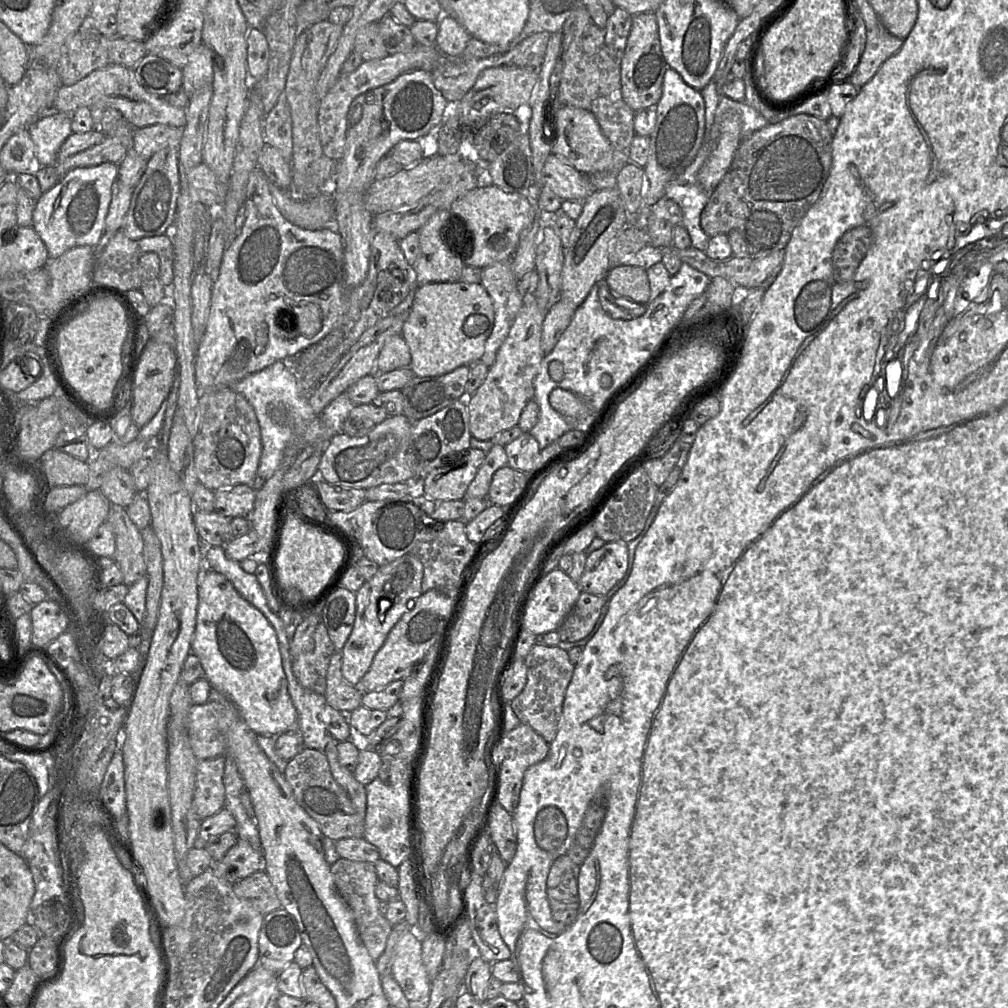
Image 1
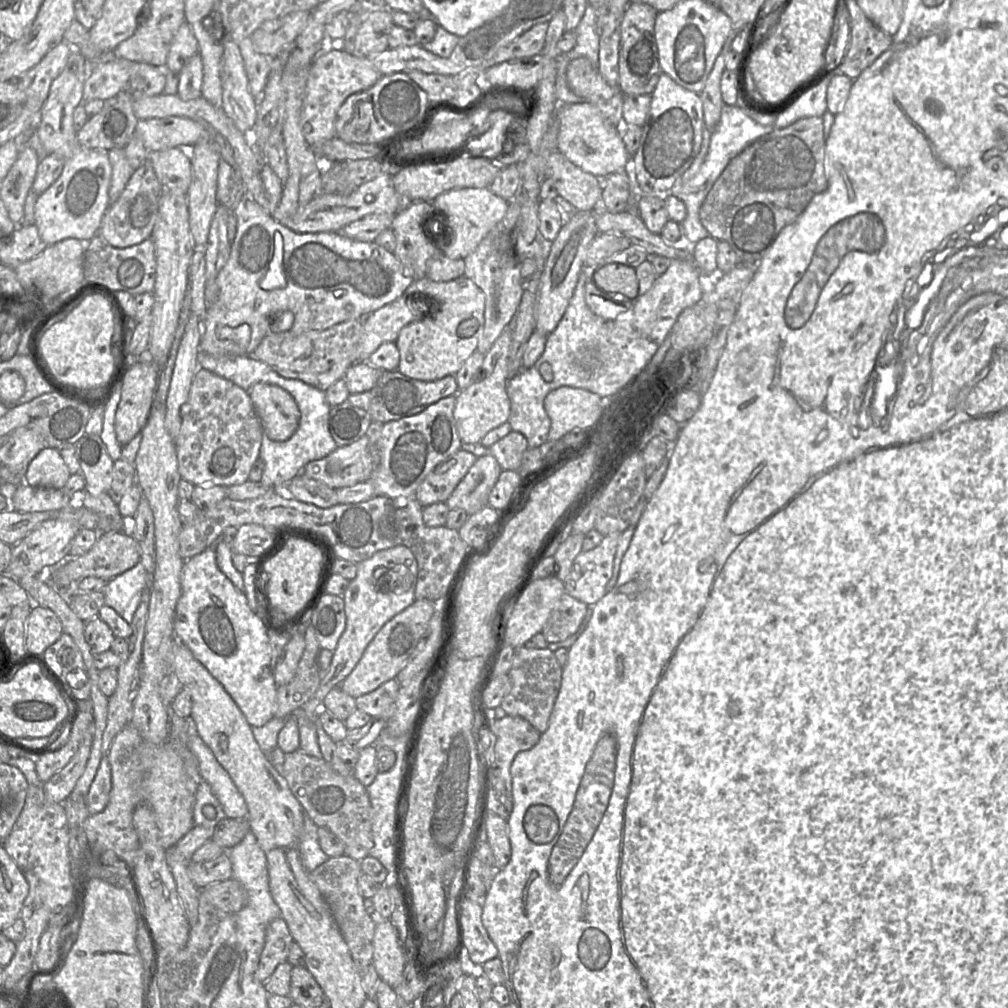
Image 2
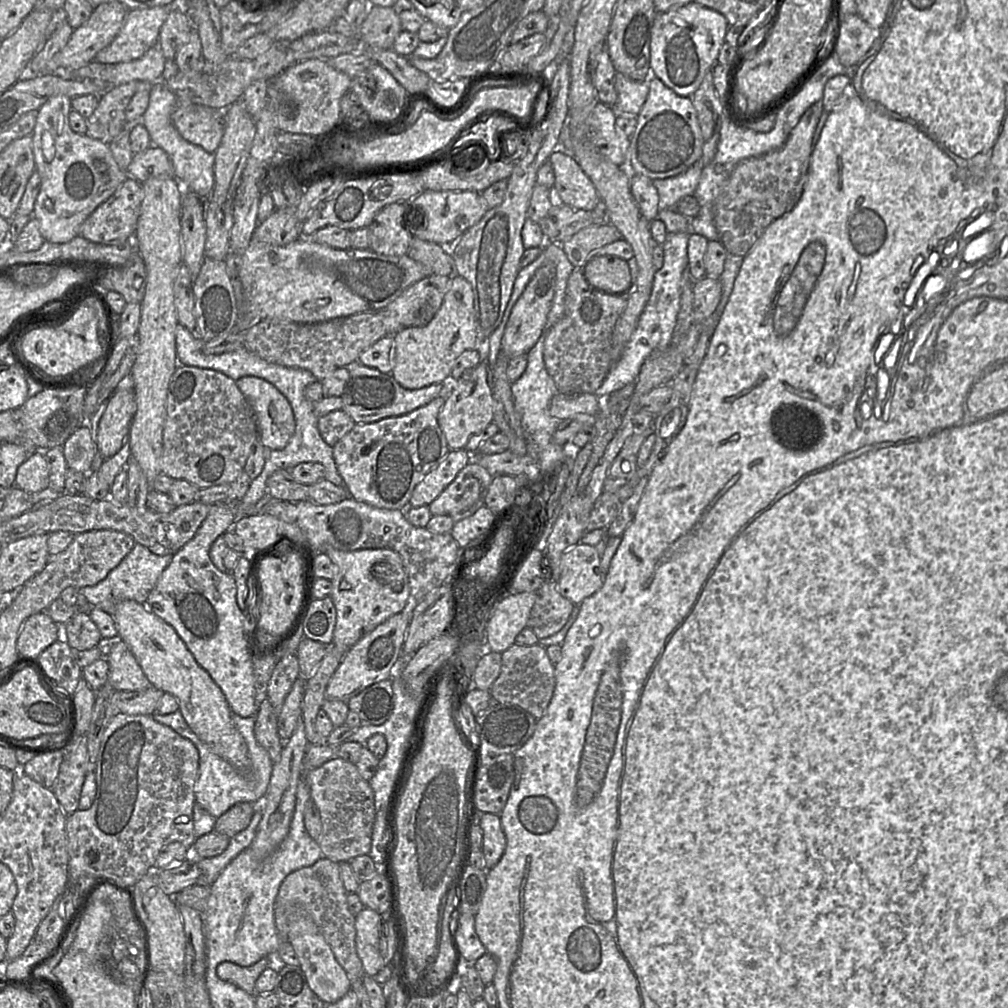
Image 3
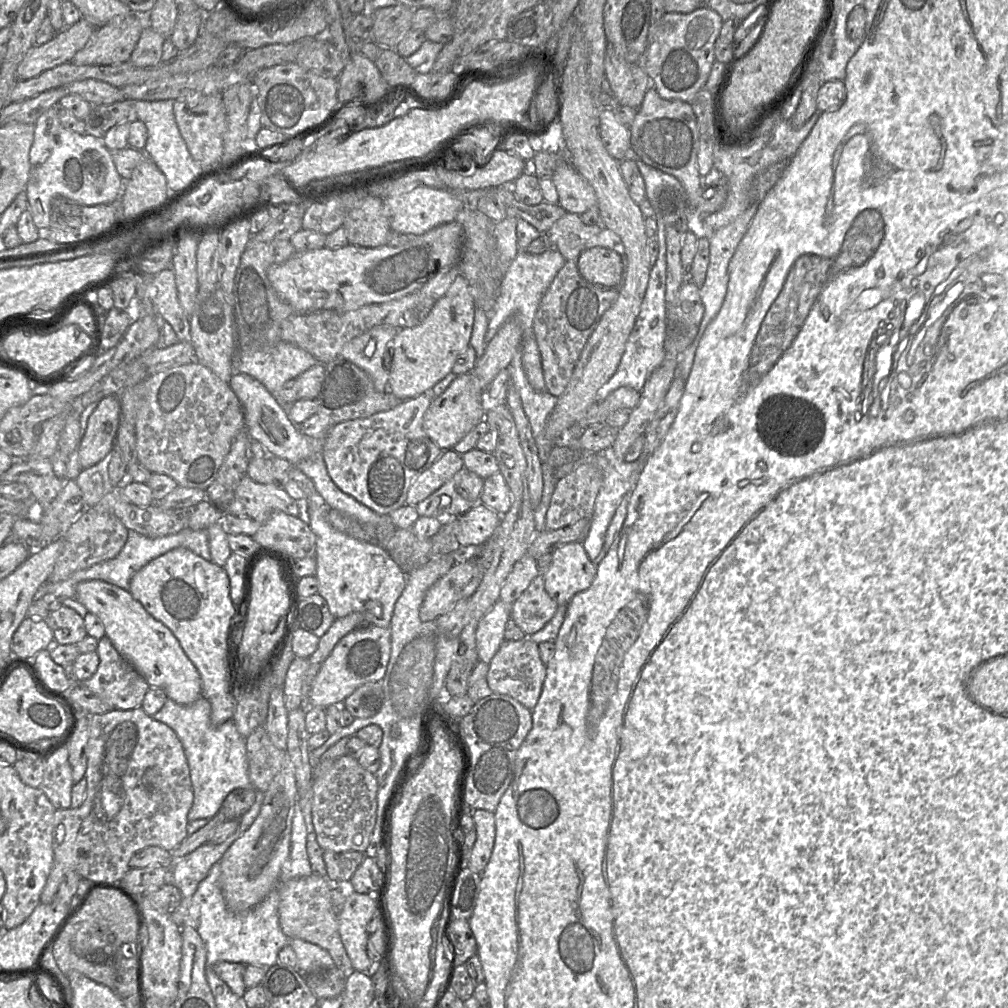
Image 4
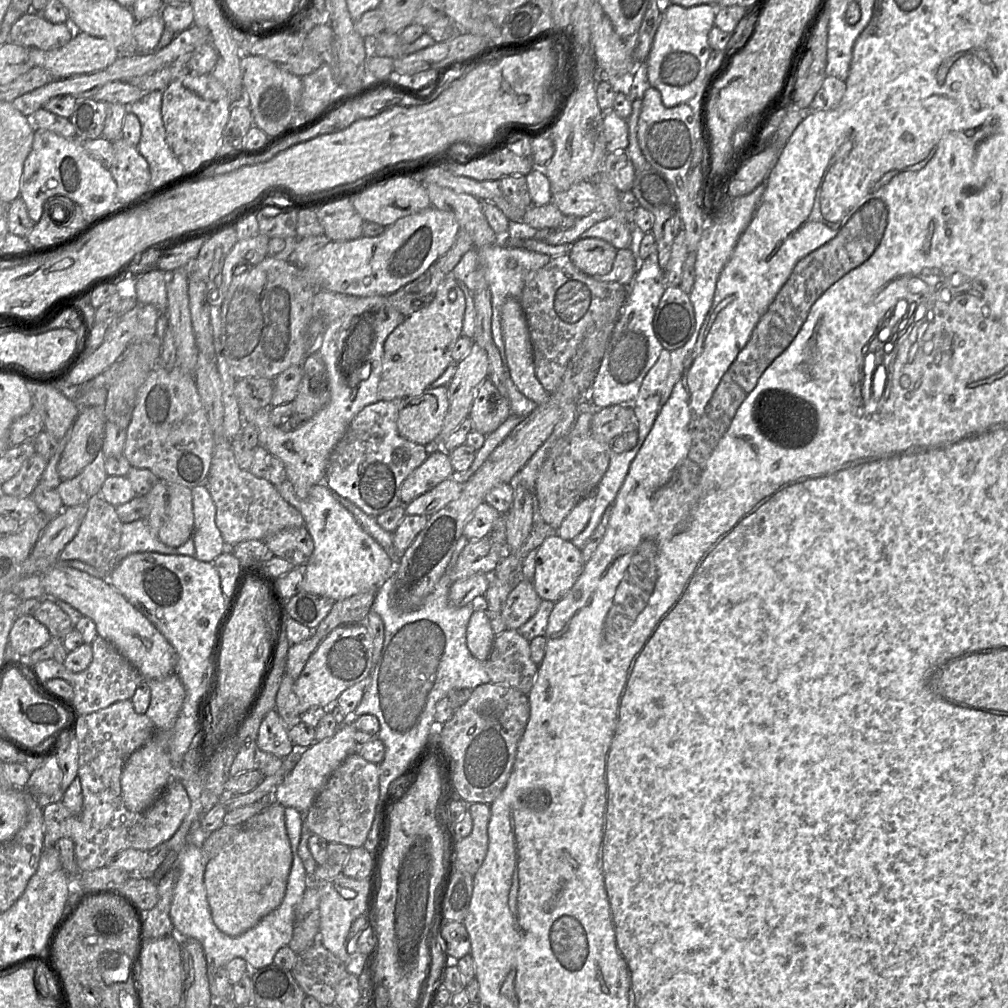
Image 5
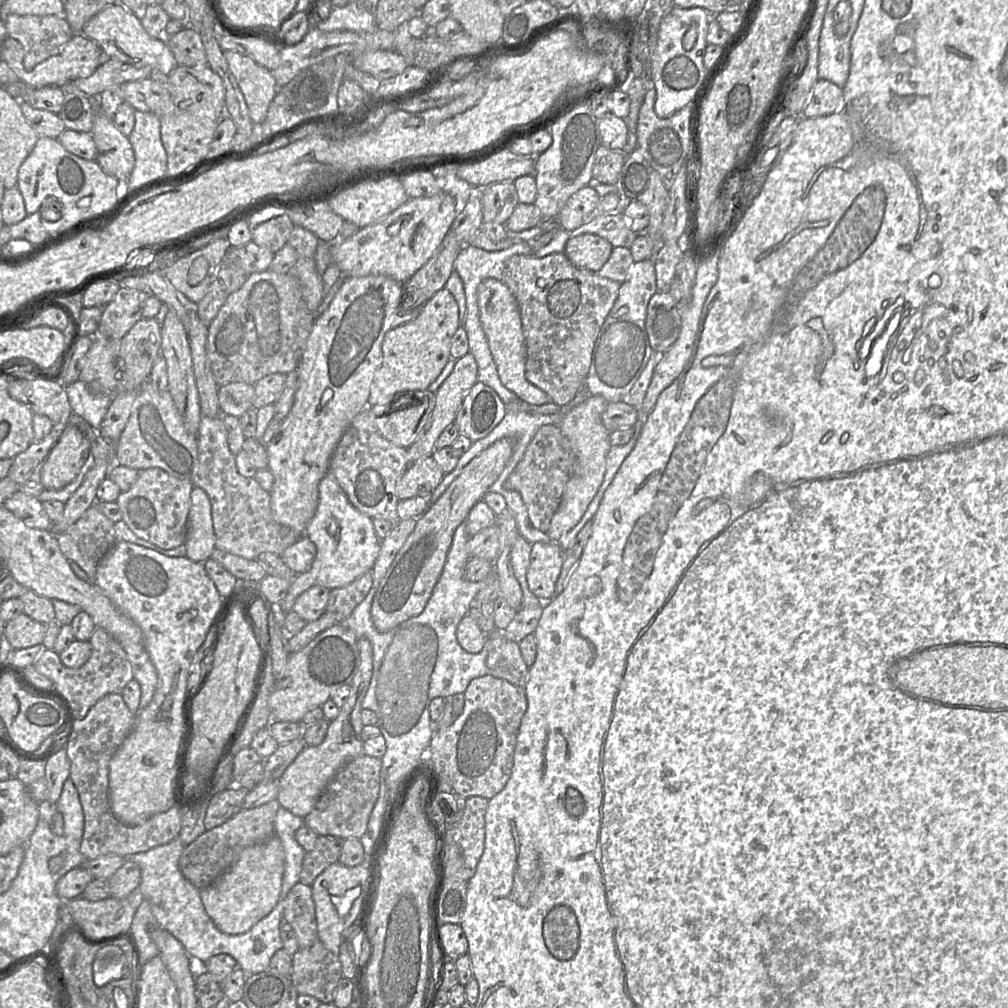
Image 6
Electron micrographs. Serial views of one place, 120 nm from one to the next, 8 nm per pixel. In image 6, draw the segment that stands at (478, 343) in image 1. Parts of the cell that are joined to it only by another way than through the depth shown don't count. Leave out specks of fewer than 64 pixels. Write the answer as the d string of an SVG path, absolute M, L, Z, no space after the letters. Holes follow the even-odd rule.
M442 288L412 321L386 332L382 342L382 362L371 384L367 407L388 403L400 395L397 393L428 389L451 358L451 339L459 327L458 303L446 288Z

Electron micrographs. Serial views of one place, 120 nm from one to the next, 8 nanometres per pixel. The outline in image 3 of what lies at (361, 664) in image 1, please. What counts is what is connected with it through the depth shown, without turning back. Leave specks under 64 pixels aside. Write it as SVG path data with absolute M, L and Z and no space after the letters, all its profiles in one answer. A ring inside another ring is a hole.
M324 546L324 553L338 567L332 581L331 599L336 609L333 644L344 654L364 635L389 617L401 613L408 604L409 581L401 556L391 549L342 551Z

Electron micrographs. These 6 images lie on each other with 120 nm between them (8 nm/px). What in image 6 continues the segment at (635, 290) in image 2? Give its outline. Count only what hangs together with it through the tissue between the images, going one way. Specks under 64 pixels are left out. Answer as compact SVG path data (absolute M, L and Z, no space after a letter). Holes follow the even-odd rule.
M591 233L570 237L564 254L580 270L598 271L608 261L613 246L605 238Z

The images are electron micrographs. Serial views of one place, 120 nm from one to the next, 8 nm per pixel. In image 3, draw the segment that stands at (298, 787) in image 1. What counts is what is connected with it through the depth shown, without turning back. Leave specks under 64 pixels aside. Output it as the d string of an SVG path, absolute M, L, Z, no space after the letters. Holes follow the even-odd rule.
M333 758L320 767L306 772L310 799L319 810L322 833L316 841L325 858L334 862L349 862L370 851L376 815L374 793L368 781L359 774L355 764Z

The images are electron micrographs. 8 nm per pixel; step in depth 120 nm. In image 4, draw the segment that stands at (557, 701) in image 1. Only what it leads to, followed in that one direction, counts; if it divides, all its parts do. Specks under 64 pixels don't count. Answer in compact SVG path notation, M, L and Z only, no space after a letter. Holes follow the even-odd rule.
M524 638L517 641L504 640L489 663L486 680L493 693L512 697L533 710L541 695L545 677L546 666L540 659L538 645Z

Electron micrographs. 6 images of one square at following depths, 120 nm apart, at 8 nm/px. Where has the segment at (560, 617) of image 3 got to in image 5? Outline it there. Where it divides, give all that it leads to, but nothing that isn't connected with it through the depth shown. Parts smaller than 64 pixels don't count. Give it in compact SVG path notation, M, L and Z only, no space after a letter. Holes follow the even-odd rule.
M517 580L500 612L506 628L517 630L525 624L536 613L541 600L532 581Z

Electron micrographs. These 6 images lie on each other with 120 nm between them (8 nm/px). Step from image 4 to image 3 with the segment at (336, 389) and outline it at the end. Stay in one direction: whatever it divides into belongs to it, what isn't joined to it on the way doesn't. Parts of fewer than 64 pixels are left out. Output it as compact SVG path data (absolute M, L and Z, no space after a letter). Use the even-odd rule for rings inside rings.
M358 361L345 366L350 378L341 395L342 411L347 413L355 423L372 423L383 418L407 414L426 405L436 397L446 397L449 383L431 384L420 389L406 389L402 387L391 373L382 373L373 367L367 367Z

